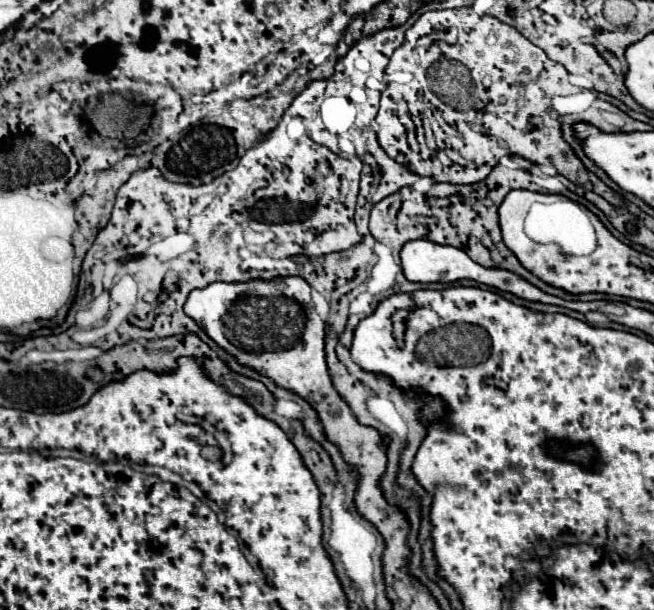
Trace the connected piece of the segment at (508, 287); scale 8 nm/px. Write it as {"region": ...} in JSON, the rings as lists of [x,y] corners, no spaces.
{"region":[[[407,241],[407,245],[403,245],[401,249],[401,269],[405,273],[405,277],[409,281],[419,281],[419,283],[433,283],[433,281],[441,281],[441,283],[451,283],[451,281],[459,281],[459,279],[473,279],[477,283],[485,283],[491,287],[497,287],[501,291],[513,293],[521,299],[527,301],[539,301],[539,303],[551,303],[551,305],[561,305],[579,313],[587,313],[587,311],[605,311],[605,301],[565,301],[561,297],[543,293],[541,289],[537,289],[535,285],[531,285],[529,281],[525,281],[523,277],[519,277],[517,273],[505,271],[505,269],[487,269],[475,261],[471,261],[471,257],[467,253],[463,253],[463,249],[455,249],[451,245],[435,245],[433,241]]]}

